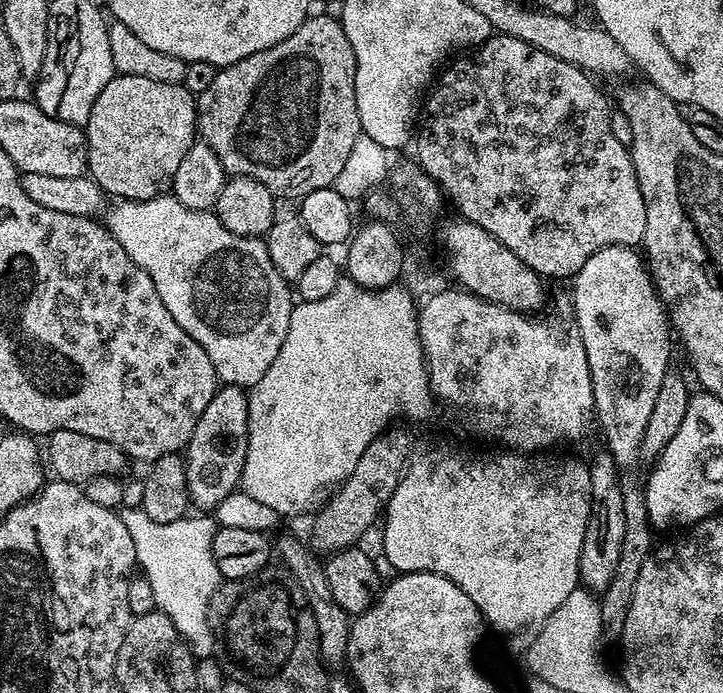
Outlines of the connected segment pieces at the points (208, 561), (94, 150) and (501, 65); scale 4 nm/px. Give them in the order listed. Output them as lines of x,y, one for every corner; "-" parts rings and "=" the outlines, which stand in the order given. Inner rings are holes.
139,506
127,508
120,512
120,517
122,522
126,522
126,530
130,530
130,538
134,538
136,562
154,590
157,609
172,619
183,643
185,640
197,652
197,657
211,657
218,637
208,623
208,607
210,598
222,583
212,553
217,521
212,521
208,514
189,514
178,522
159,524
154,522
154,518
146,518
=
117,74
94,101
86,139
87,175
109,197
149,200
167,193
182,158
198,140
196,96
183,84
=
499,34
489,36
471,54
464,54
456,59
439,73
423,101
422,119
418,124
414,145
416,144
415,159
420,167
440,187
441,193
449,201
456,200
456,208
460,211
457,213
463,219
494,234
494,238
498,238
502,246
514,250
514,254
518,254
518,258
522,258
522,262
526,262
526,266
530,266
530,270
537,272
541,278
553,276
556,280
564,280
567,276
568,279
574,278
578,270
586,266
586,258
598,254
598,250
610,246
630,248
643,241
646,234
646,202
642,198
642,190
638,190
632,153
610,131
613,109
608,108
607,98
596,89
597,81
589,73
576,68
570,62
562,62
562,58
554,58
554,54
546,54
546,50
538,50
530,42
522,42
522,38

